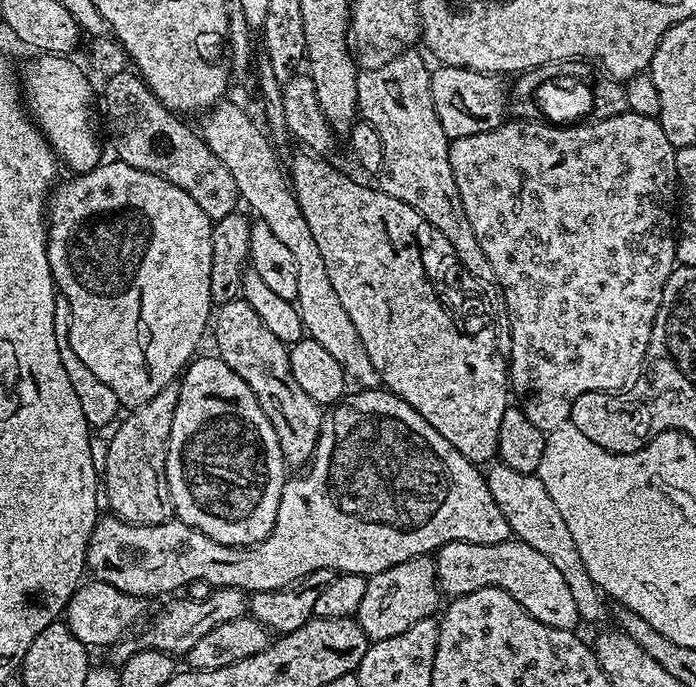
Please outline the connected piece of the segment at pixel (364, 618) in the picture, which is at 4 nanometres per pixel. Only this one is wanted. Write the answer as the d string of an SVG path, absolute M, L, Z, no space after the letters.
M431 555L416 556L413 560L390 566L378 574L367 577L366 594L358 606L354 619L362 626L369 641L394 638L402 630L410 630L414 622L427 620L433 615L442 593L436 583L436 562Z

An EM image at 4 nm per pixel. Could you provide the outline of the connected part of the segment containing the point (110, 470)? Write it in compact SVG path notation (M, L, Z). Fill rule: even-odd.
M169 386L141 408L131 409L128 417L125 415L115 425L116 433L112 441L107 441L102 461L102 492L108 495L111 515L131 524L163 524L173 515L166 478L166 454L175 405L176 388Z

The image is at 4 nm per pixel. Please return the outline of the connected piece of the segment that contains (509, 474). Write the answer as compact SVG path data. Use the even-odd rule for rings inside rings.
M492 462L487 465L486 479L490 494L494 502L498 502L498 510L502 510L512 536L526 546L534 546L538 554L558 566L562 578L566 578L566 586L570 586L570 594L574 594L574 606L578 606L581 621L586 625L604 624L610 620L610 608L604 605L605 597L594 578L590 578L590 570L586 570L586 562L582 562L582 554L578 554L578 545L570 535L566 518L558 514L558 506L554 506L554 498L546 494L546 486L542 486L539 475L522 474L518 470L510 470L510 466Z

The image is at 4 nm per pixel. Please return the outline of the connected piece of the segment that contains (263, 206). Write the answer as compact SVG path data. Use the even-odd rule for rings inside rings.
M228 98L211 105L201 116L204 117L198 123L200 137L206 146L210 146L210 150L214 150L214 154L218 154L222 166L230 170L240 191L241 201L252 207L251 215L258 218L259 223L270 226L271 232L290 249L290 255L294 257L294 274L298 278L298 294L294 303L300 312L305 333L340 363L345 377L356 383L353 385L360 388L381 387L378 370L374 370L374 362L370 362L370 354L366 354L366 346L362 346L358 330L354 330L354 322L350 322L350 314L346 314L346 310L342 310L342 302L338 302L338 293L330 283L330 274L326 274L326 262L322 262L322 253L314 243L314 234L310 234L310 225L302 215L282 162L280 164L276 158L276 150L265 129L259 123L256 125Z

